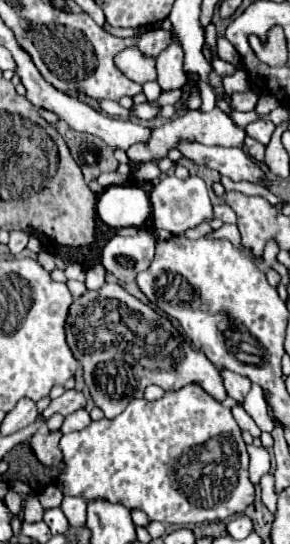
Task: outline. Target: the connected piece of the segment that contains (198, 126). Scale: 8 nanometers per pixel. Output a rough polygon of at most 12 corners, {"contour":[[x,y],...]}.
{"contour":[[189,111],[135,143],[129,177],[181,141],[241,147],[245,131],[221,111]]}

